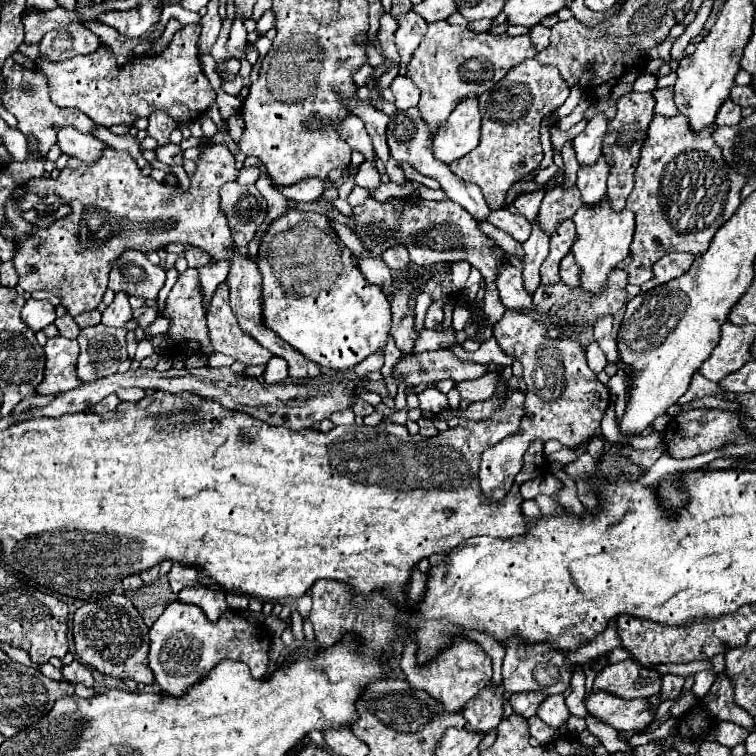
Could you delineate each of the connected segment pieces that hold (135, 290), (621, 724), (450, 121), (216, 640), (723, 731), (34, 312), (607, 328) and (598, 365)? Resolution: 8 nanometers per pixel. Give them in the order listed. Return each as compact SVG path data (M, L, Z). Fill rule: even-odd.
M125 250L115 262L111 262L109 288L113 292L127 292L129 296L149 298L149 260L141 250Z
M593 692L585 702L587 712L601 722L613 726L615 730L633 732L645 732L655 722L655 710L649 710L647 704L649 702L645 698L621 700L603 692Z
M465 98L437 128L433 138L433 154L437 160L451 164L469 154L481 136L481 112L477 98Z
M175 600L155 620L149 630L149 638L149 668L153 670L155 682L161 686L161 690L171 696L183 696L191 686L199 684L221 660L237 660L247 664L253 678L257 680L263 680L267 674L271 650L271 644L267 644L269 634L263 626L249 622L239 610L227 610L217 622L209 622L199 606L189 606Z
M719 722L717 724L717 742L727 748L733 748L733 746L745 742L747 736L749 736L749 732L733 722Z
M27 300L21 312L21 318L31 330L39 332L45 326L53 324L57 316L55 316L55 306L49 304L47 300Z
M608 315L603 319L596 322L594 325L594 337L595 339L600 339L603 334L609 334L613 327L613 316Z
M597 342L589 344L589 348L587 348L587 362L589 362L589 368L595 374L599 374L609 364L607 358L605 358L605 354L603 354L603 350L597 346Z

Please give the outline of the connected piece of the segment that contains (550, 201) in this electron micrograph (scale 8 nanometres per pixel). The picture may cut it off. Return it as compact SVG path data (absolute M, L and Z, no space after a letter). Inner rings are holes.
M555 186L545 192L545 198L541 202L539 210L539 220L541 228L547 230L549 234L555 232L559 222L563 218L573 218L573 214L583 206L581 196L577 194L577 188L573 190L561 190L561 186Z

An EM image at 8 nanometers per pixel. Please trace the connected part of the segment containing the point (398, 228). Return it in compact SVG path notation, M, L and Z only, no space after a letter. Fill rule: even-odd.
M369 196L361 206L353 208L353 216L351 216L351 220L355 222L353 232L363 242L365 250L369 250L369 254L373 258L377 258L389 246L397 246L397 242L401 242L409 250L411 262L417 266L467 260L471 266L475 266L487 278L487 292L483 296L485 316L489 318L491 324L495 324L499 318L503 318L505 306L497 294L495 276L497 276L497 266L501 266L503 262L509 262L509 258L505 258L505 254L497 248L495 240L491 240L485 232L481 232L479 222L463 206L457 206L457 202L453 202L453 200L411 202L407 198L403 202L405 202L405 206L403 206L401 214L397 214L397 210L393 210L393 204L389 200L379 202L373 196Z

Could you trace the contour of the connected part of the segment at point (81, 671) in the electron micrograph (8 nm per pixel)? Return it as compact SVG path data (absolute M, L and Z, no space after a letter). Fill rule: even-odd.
M73 660L69 666L63 666L63 676L65 676L65 680L71 682L71 684L81 682L81 684L85 684L87 688L91 688L93 682L95 682L91 670L89 670L85 664L77 662L77 660Z

